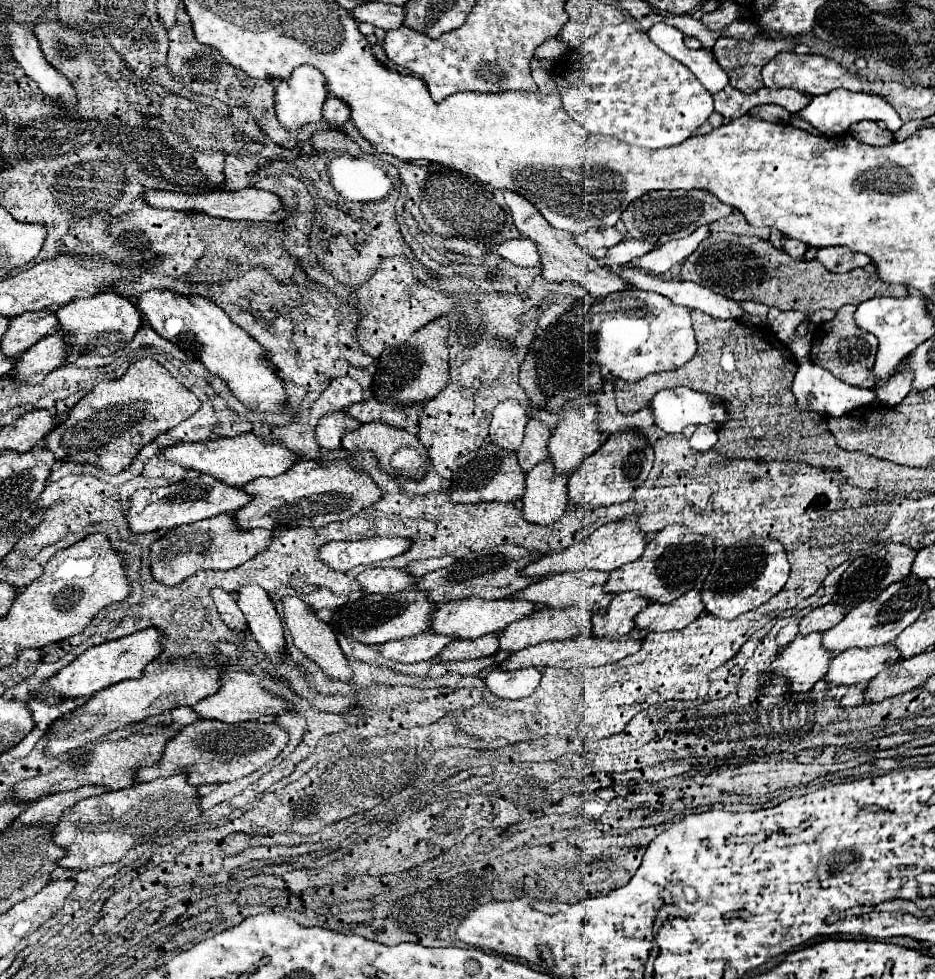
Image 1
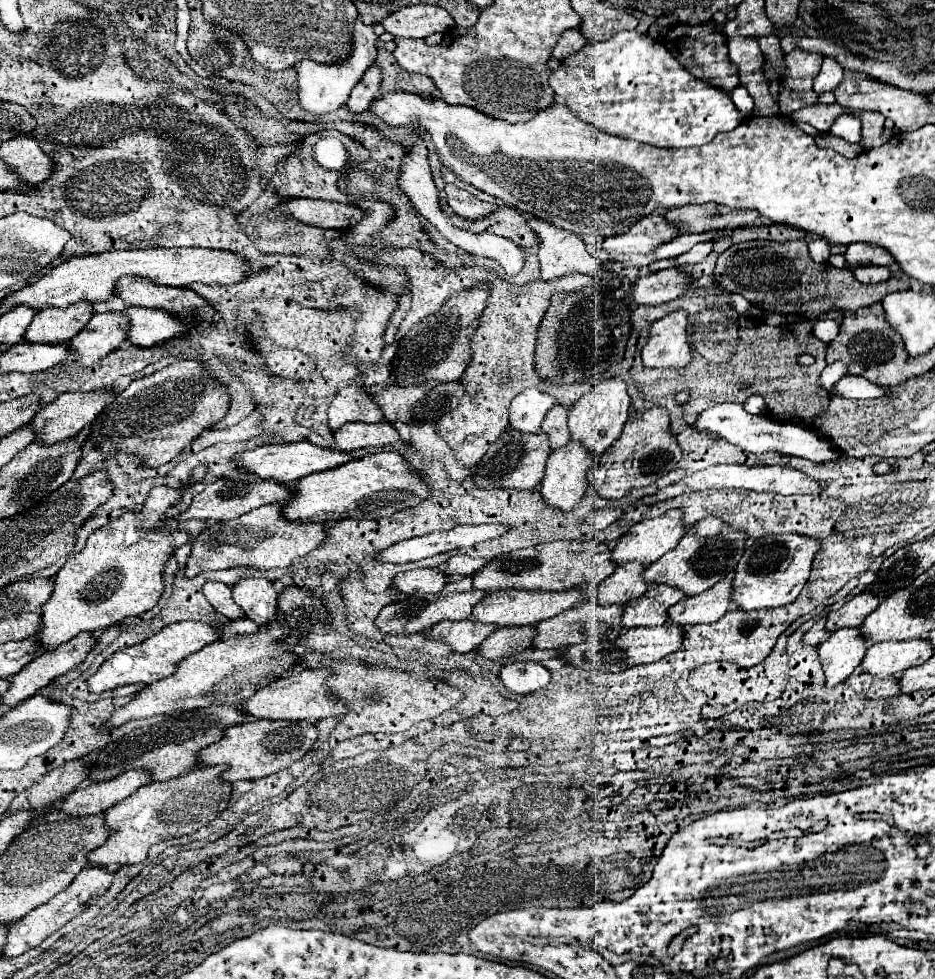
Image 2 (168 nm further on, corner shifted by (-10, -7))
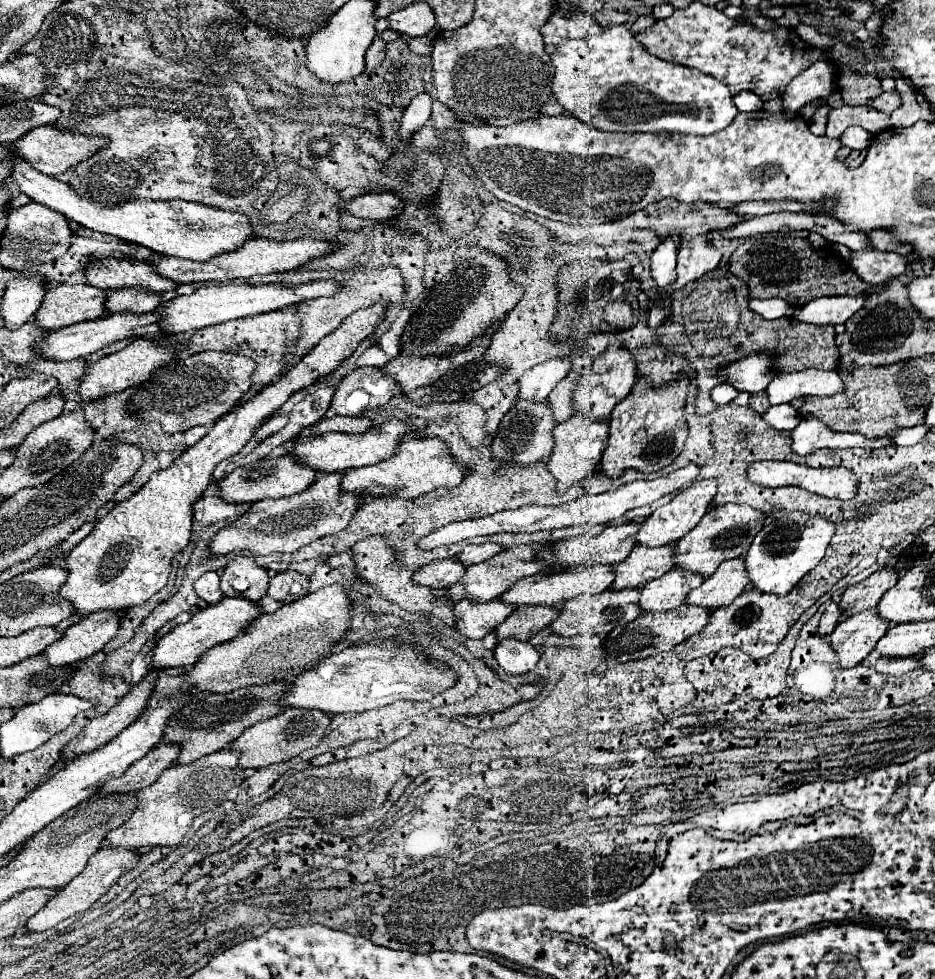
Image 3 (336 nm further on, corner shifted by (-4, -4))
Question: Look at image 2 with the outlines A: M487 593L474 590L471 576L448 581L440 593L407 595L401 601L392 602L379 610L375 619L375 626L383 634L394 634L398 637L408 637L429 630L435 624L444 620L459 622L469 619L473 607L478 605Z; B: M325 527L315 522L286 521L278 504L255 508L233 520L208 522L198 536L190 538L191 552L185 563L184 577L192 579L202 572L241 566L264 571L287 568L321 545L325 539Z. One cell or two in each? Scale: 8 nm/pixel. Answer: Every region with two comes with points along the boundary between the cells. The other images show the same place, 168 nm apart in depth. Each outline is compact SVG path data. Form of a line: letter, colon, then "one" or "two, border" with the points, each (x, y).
A: one
B: one

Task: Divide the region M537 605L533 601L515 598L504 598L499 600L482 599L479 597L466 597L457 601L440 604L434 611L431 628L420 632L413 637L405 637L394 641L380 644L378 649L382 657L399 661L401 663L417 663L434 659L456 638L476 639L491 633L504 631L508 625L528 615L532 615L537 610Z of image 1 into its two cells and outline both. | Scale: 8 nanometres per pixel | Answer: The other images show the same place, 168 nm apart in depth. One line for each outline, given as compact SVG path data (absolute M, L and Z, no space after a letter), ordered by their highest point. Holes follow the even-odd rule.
M466 597L466 599L440 604L434 611L431 629L442 632L444 635L456 635L460 639L476 639L504 631L511 623L532 615L537 608L536 603L524 599L489 600L479 597Z
M428 628L413 637L405 637L380 644L378 649L382 657L401 663L417 663L434 659L457 638L456 635L444 635L442 632Z

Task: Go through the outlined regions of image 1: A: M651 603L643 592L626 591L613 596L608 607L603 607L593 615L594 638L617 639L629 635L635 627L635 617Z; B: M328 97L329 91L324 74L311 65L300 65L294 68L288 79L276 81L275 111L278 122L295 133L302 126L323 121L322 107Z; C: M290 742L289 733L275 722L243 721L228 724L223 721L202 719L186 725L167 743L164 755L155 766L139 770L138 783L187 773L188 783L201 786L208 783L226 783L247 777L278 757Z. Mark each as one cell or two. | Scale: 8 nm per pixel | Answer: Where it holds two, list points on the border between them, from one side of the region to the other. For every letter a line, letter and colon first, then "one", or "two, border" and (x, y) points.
A: one
B: one
C: one

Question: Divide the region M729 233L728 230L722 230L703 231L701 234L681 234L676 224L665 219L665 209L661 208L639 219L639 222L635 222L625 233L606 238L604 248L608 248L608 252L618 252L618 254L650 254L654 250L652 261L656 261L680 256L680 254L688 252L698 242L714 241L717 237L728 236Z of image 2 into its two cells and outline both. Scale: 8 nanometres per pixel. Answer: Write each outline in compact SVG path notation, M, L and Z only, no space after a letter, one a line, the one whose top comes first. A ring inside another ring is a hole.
M661 208L639 219L625 233L606 238L604 248L618 254L650 254L658 245L673 241L679 233L676 224L665 219L665 209Z
M728 230L703 231L701 234L681 234L680 232L679 236L668 244L658 245L657 249L654 250L654 254L652 254L652 261L680 256L680 254L688 252L698 242L714 241L717 237L728 236L729 233Z

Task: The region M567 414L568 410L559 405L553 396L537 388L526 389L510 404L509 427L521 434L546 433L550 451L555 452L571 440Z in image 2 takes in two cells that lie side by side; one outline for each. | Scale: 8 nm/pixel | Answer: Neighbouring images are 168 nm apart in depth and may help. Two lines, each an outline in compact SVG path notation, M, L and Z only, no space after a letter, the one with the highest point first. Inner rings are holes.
M537 388L523 390L513 398L509 407L509 427L521 434L540 431L546 413L556 405L556 400Z
M556 403L542 420L540 431L546 433L546 437L550 441L551 452L566 446L566 443L571 440L567 426L567 414L568 410Z

